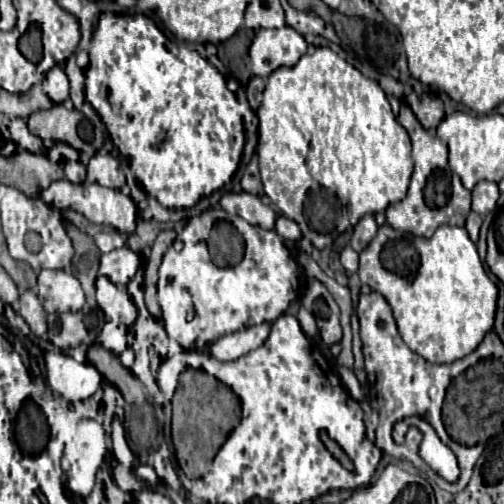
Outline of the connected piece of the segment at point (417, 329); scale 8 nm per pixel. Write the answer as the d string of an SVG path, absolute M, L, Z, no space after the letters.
M384 224L378 228L372 244L360 254L358 274L362 284L380 292L392 306L404 344L432 364L448 364L472 354L484 336L494 330L498 286L488 277L476 244L470 240L466 228L440 226L430 238L416 238Z

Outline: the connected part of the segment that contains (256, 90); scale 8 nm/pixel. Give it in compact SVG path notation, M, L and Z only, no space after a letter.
M252 78L250 84L248 84L248 90L246 90L246 96L248 96L252 106L260 106L262 90L264 90L264 80L262 78Z

